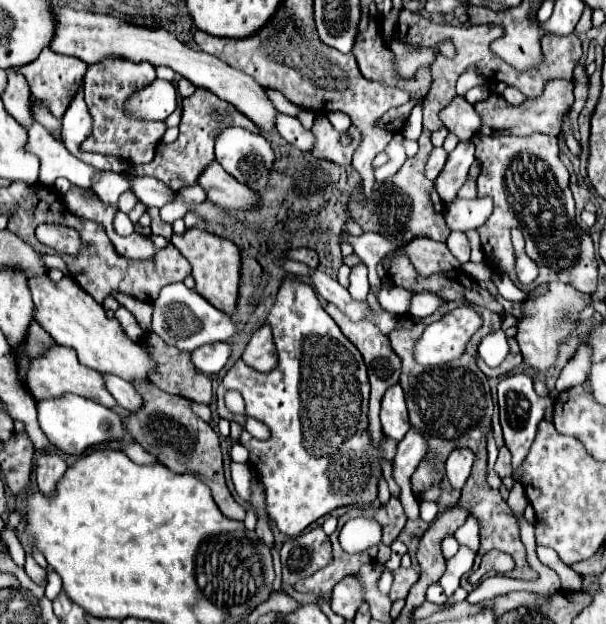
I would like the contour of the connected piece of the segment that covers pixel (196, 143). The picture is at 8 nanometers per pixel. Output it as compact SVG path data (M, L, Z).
M199 87L191 97L183 99L183 117L181 117L181 125L179 125L179 137L173 143L159 143L157 151L155 151L155 159L147 165L131 167L131 173L133 175L145 173L149 177L155 177L175 191L195 185L199 175L203 173L203 169L207 169L207 165L211 165L211 161L215 161L215 153L213 153L215 137L225 127L235 127L235 125L245 127L251 133L259 133L257 125L253 121L249 121L243 113L239 113L231 103L215 97L215 93L211 93L209 89Z

